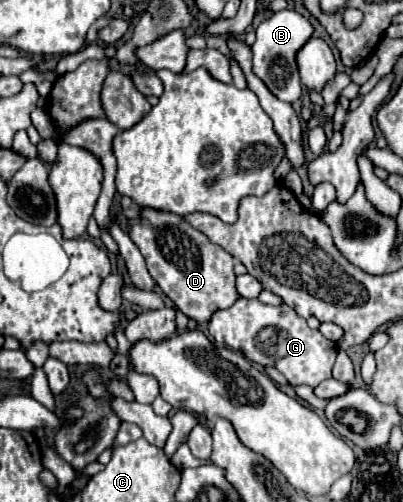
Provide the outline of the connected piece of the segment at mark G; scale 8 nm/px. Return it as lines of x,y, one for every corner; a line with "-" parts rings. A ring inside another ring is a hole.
239,298
233,306
213,312
209,320
209,332
215,342
225,344
245,354
245,358
259,366
275,366
291,386
317,386
331,378
331,368
337,356
337,344
325,338
319,330
311,330
307,320
297,316
287,304
269,306
259,300

